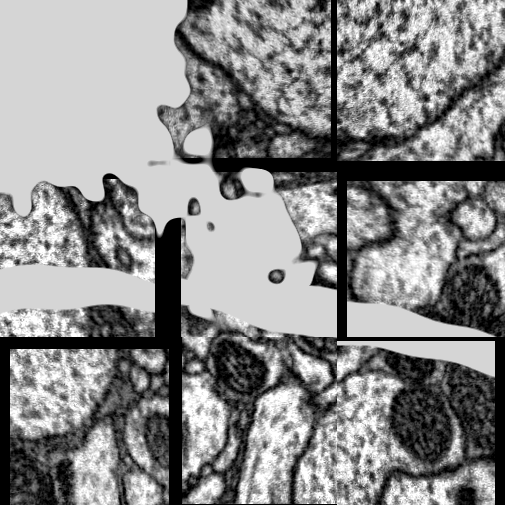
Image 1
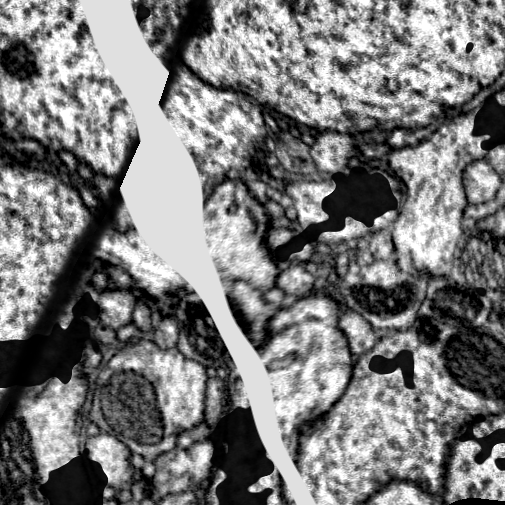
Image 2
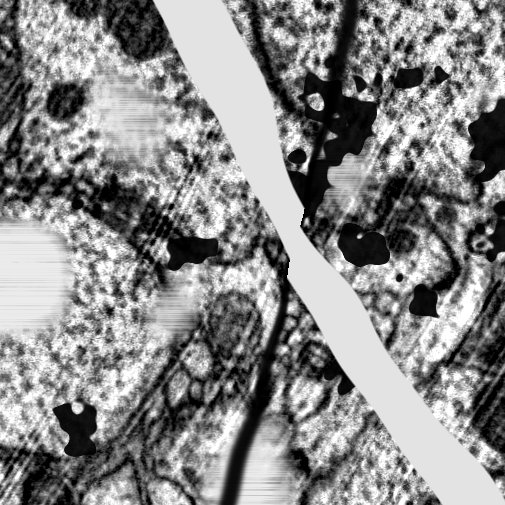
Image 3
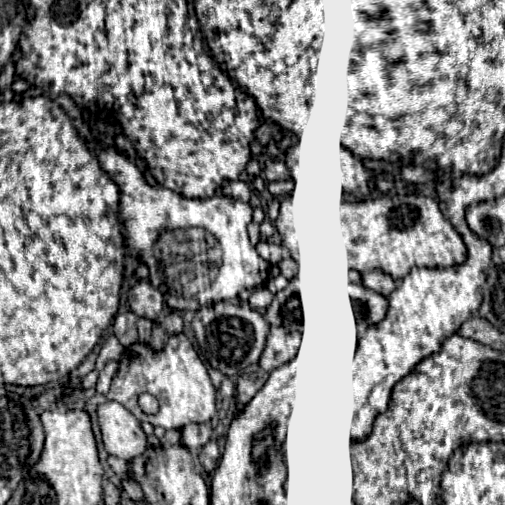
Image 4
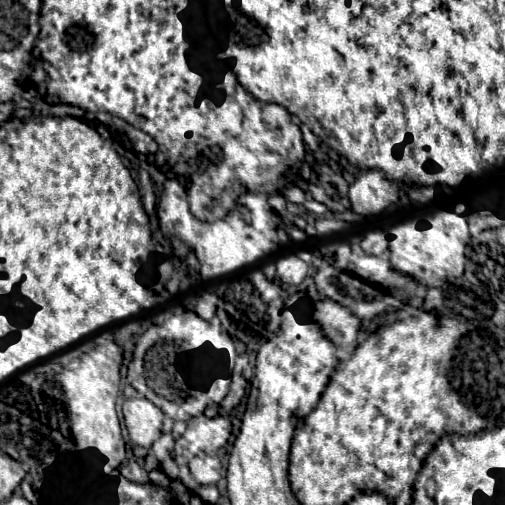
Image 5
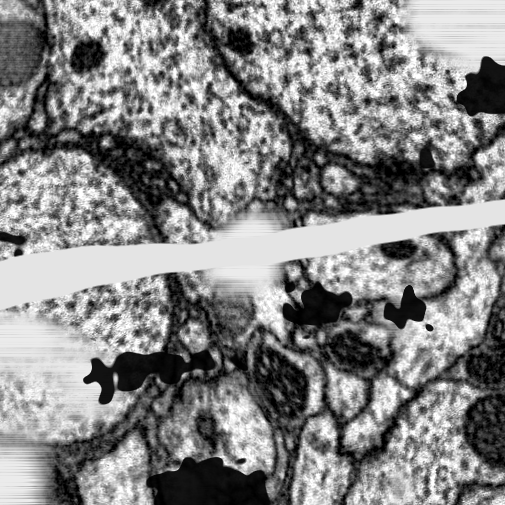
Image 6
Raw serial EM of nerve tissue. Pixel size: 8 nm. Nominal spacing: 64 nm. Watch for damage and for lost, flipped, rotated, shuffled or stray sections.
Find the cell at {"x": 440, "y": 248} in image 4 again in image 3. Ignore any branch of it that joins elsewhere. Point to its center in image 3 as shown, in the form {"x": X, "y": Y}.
{"x": 405, "y": 256}

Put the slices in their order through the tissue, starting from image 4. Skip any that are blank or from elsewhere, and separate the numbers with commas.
4, 3, 6, 1, 5, 2

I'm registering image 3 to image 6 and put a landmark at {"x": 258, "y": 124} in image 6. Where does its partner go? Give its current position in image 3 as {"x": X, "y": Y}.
{"x": 291, "y": 142}

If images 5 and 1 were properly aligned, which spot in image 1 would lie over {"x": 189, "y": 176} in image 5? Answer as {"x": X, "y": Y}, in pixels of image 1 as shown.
{"x": 127, "y": 197}

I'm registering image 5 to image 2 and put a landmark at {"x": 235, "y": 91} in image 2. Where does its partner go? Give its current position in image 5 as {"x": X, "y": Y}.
{"x": 279, "y": 106}

